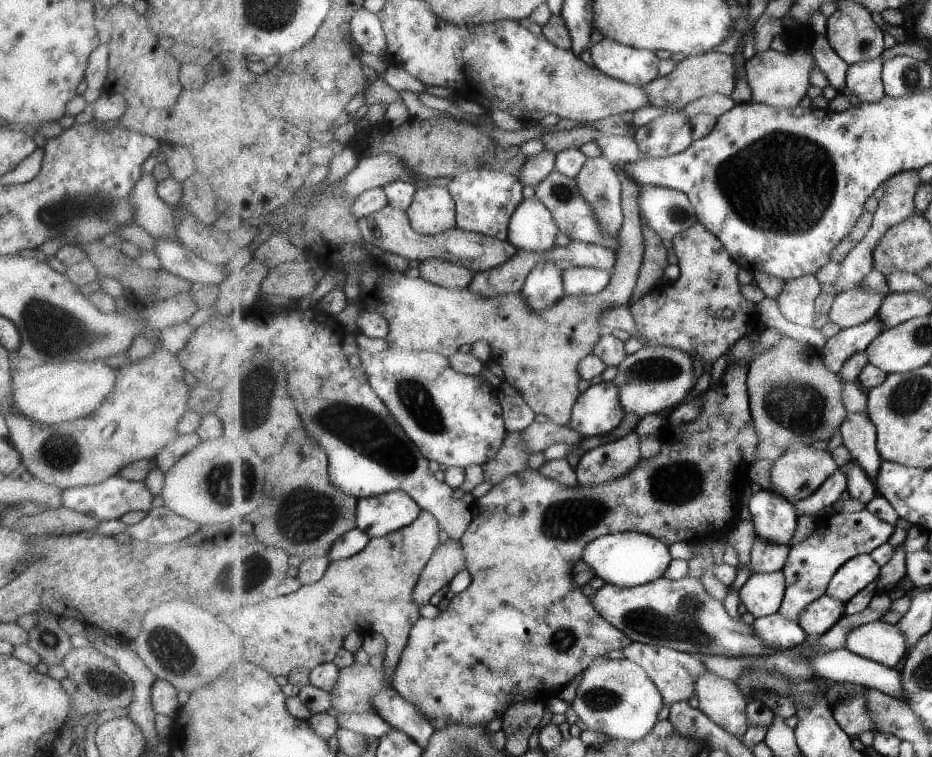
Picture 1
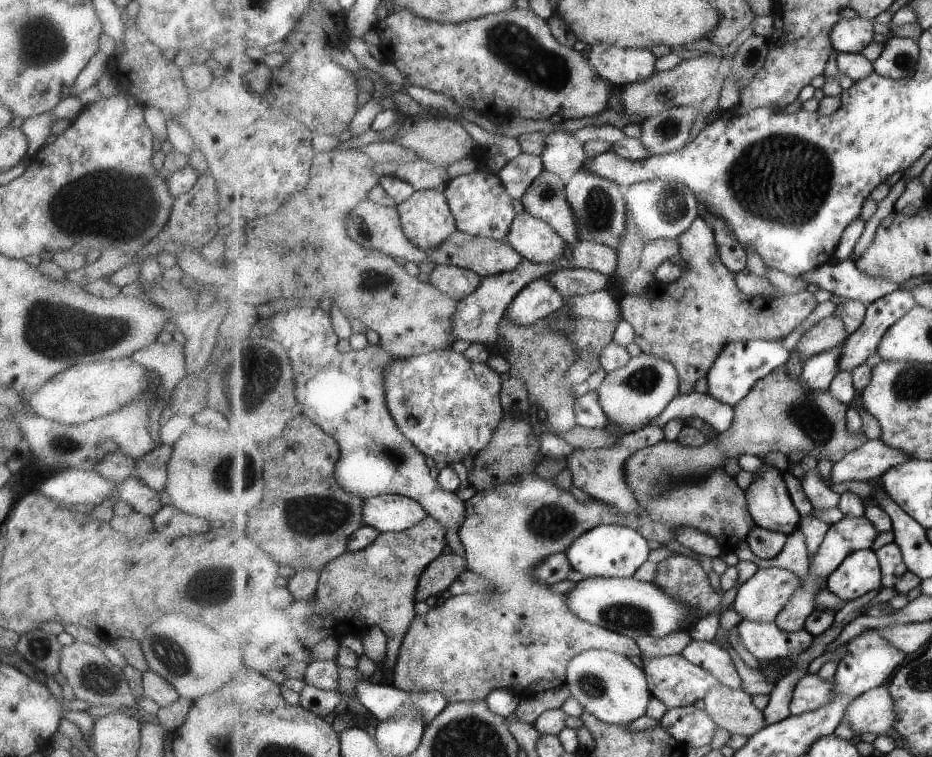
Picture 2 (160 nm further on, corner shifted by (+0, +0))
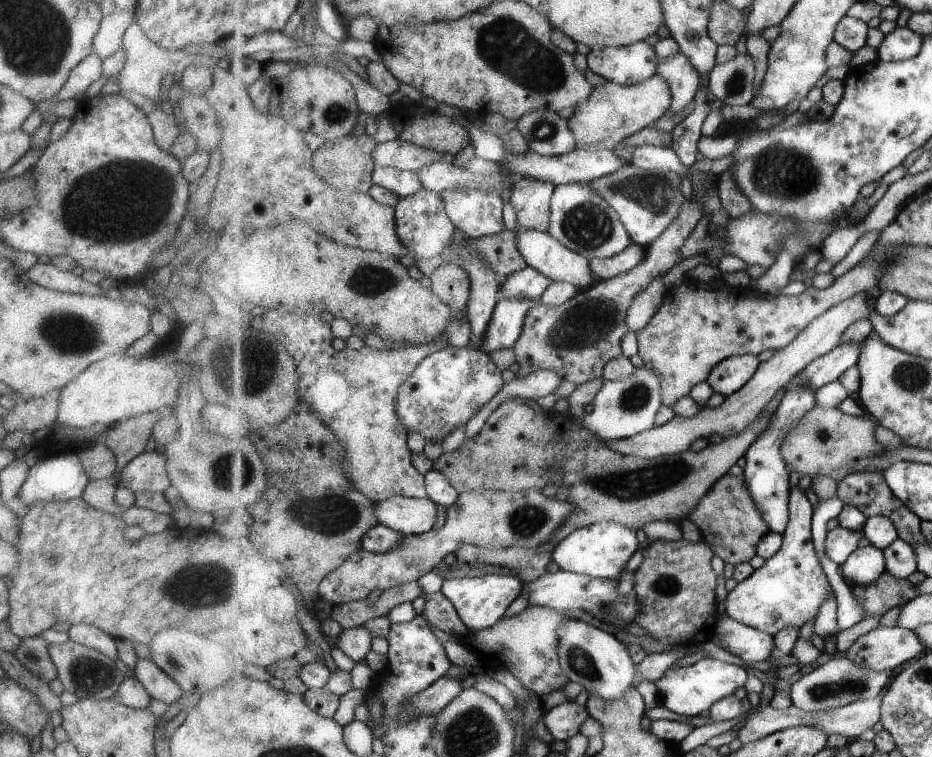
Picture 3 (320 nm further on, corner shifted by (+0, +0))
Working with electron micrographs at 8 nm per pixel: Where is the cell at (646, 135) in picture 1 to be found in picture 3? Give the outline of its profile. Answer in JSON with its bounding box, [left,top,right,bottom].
[657,51,702,116]

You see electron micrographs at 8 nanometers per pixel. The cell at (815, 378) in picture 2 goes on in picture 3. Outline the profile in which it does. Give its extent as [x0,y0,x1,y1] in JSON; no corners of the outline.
[743,385,816,534]

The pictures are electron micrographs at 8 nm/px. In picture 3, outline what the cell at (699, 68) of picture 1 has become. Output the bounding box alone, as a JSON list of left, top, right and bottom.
[568,73,672,150]

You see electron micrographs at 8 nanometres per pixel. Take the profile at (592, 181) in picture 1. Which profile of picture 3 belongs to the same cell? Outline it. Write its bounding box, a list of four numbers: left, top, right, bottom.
[546,184,632,259]

